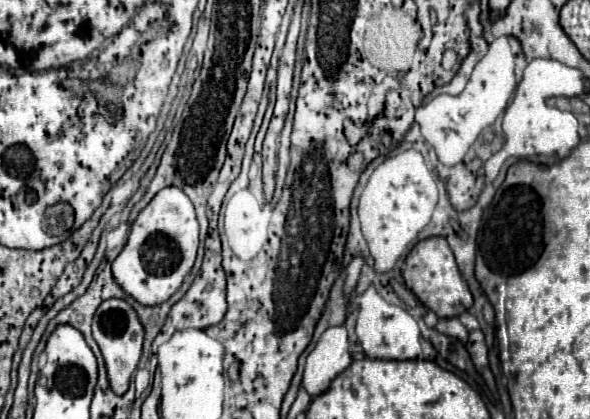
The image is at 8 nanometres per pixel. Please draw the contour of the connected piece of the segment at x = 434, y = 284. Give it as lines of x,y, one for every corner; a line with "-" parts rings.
427,237
427,239
419,241
405,259
403,277
405,277
405,285
417,295
417,299
427,309
433,309
437,313
437,317
457,317
473,305
471,291
469,291
467,283
463,281
463,277
457,269
453,251
449,249
449,245
443,237

